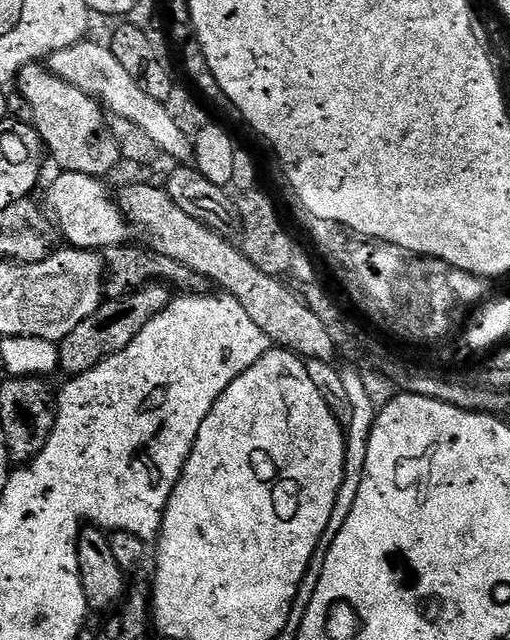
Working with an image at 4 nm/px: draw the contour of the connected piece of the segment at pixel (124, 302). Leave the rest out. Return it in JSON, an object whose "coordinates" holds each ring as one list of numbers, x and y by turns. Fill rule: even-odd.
{"coordinates":[[159,282,149,283,141,291,122,296,119,300,107,299,92,318,84,318,84,322,80,322,80,326,76,326,76,330,58,344,61,371,73,378,92,370,109,356,115,356,128,346,128,342,132,342,132,338,136,338,136,334,140,334,140,330,144,330,144,326,148,326,148,322,152,322,152,318,156,318,156,314,169,306,171,299,171,289]]}

